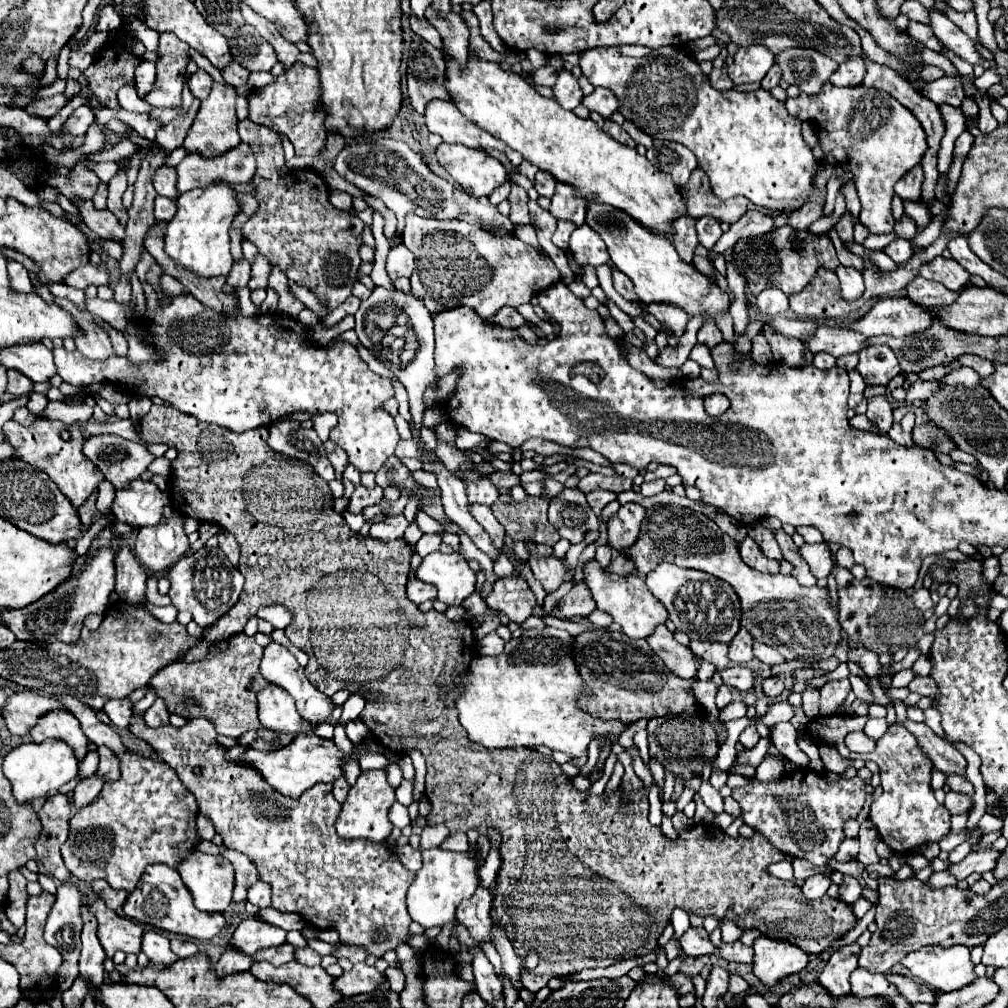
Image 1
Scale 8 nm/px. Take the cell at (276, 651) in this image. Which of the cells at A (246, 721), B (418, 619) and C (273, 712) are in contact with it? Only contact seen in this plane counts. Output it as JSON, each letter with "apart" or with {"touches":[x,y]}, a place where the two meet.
{"A":{"touches":[259,669]},"B":{"touches":[314,685]},"C":{"touches":[294,702]}}

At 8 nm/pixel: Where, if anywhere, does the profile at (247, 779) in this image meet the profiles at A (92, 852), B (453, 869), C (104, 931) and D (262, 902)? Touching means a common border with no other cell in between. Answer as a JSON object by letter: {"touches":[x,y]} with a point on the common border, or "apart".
{"A":{"touches":[182,782]},"B":{"touches":[405,898]},"C":"apart","D":{"touches":[270,889]}}

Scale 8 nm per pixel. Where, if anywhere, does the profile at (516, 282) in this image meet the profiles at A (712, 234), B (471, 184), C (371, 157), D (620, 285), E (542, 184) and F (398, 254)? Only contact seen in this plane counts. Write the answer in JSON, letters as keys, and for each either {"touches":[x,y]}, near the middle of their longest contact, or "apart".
{"A":"apart","B":"apart","C":{"touches":[459,220]},"D":"apart","E":"apart","F":{"touches":[413,256]}}

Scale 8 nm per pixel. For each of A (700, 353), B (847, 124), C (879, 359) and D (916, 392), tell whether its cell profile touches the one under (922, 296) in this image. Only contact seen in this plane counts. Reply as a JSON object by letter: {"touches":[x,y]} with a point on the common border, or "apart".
{"A":"apart","B":"apart","C":"apart","D":"apart"}

